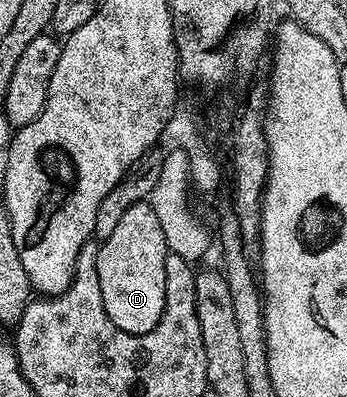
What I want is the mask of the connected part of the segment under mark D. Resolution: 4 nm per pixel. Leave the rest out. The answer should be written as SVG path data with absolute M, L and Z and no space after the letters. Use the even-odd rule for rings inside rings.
M148 201L130 205L114 233L110 233L110 237L100 243L100 252L96 258L98 289L102 289L102 305L106 309L106 317L110 317L110 321L118 325L118 329L141 335L150 333L150 329L158 325L166 309L166 257L169 253L166 236L162 234L162 225L154 214L151 202Z

